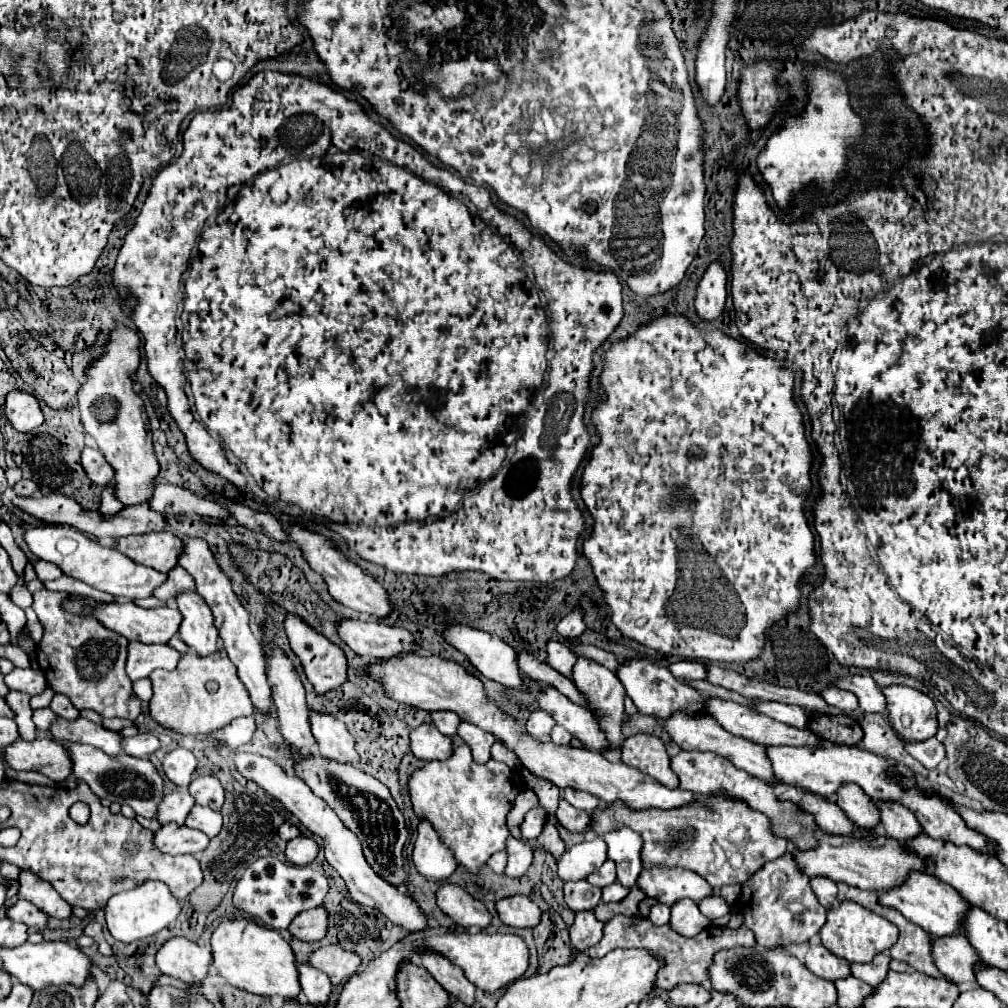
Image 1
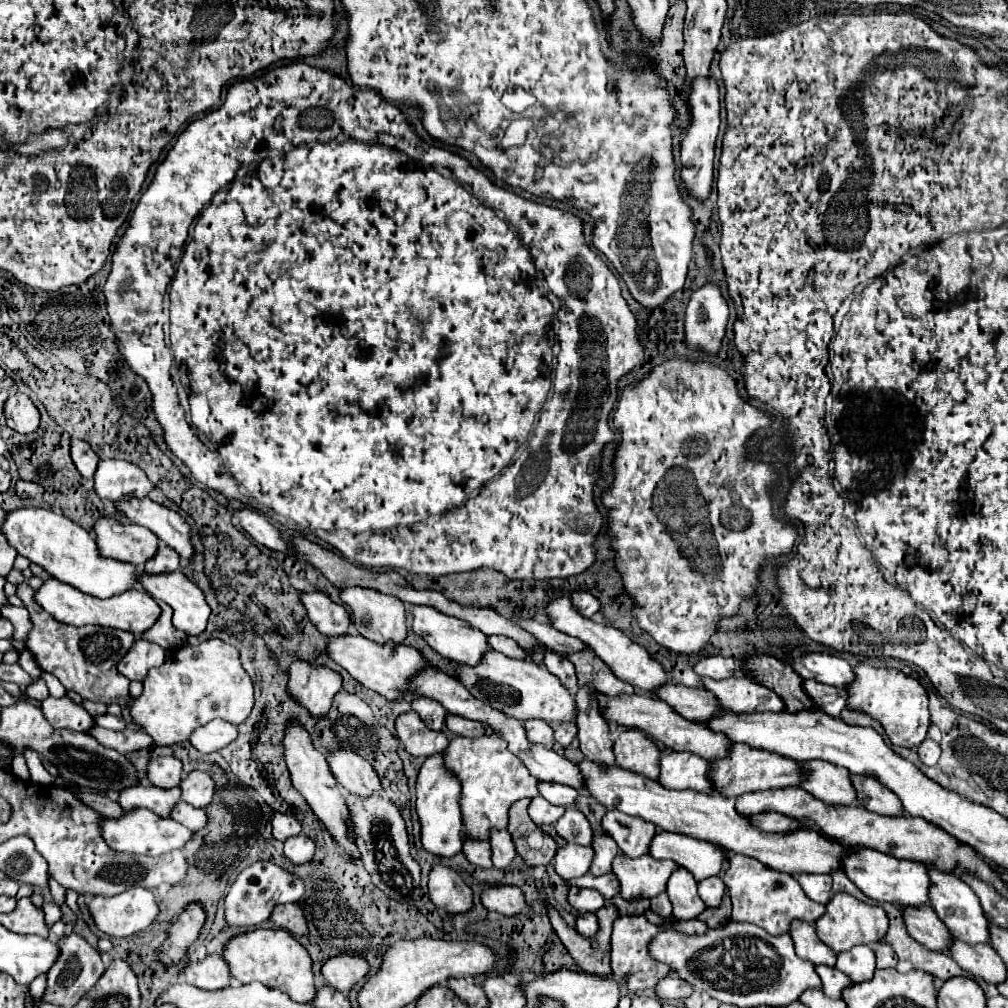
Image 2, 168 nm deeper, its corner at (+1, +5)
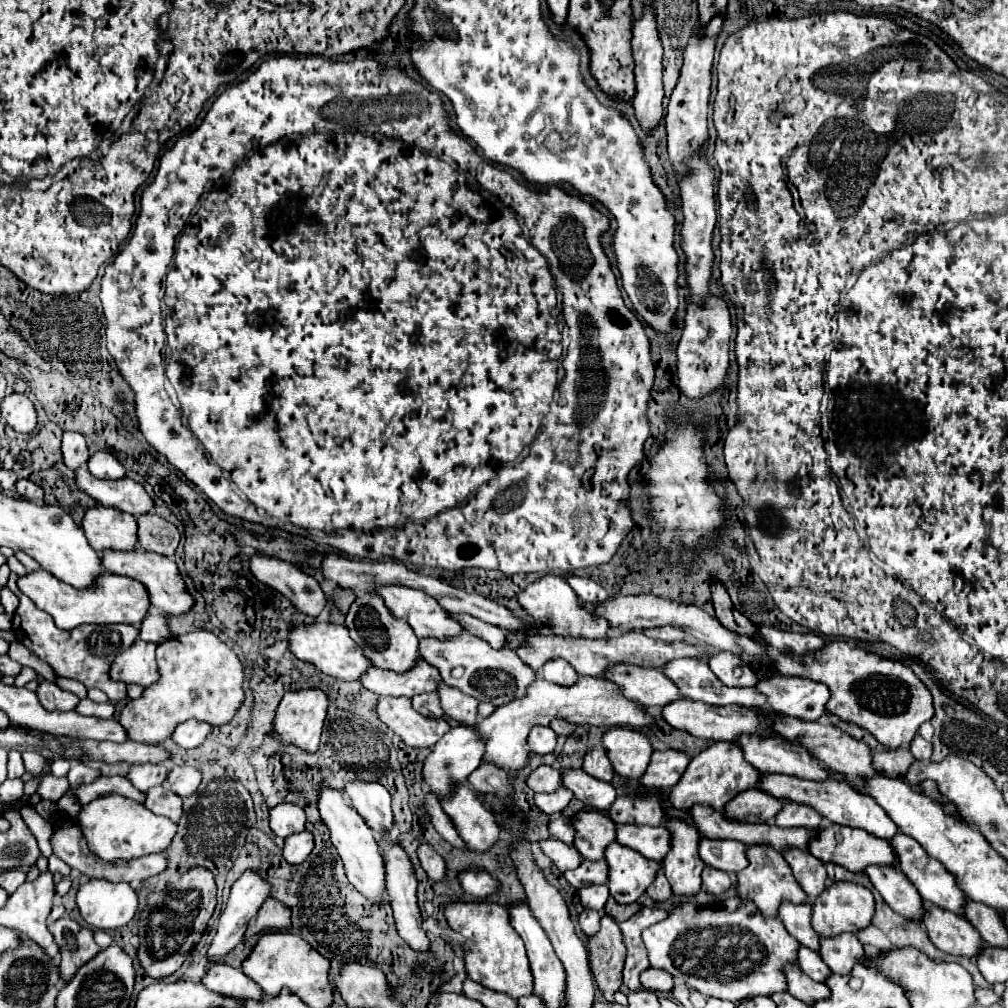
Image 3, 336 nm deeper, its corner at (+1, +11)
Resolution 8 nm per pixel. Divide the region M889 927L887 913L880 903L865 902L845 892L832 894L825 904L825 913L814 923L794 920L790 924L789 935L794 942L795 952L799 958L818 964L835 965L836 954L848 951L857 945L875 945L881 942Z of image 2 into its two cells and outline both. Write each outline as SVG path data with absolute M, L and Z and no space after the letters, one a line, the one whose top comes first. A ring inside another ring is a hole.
M845 892L832 894L825 904L825 913L813 923L818 939L823 941L835 953L848 951L857 945L875 945L881 942L889 927L887 913L880 903L865 902Z
M794 920L790 924L789 935L799 958L811 961L814 966L824 964L833 967L835 965L837 953L831 951L830 947L818 939L813 923Z

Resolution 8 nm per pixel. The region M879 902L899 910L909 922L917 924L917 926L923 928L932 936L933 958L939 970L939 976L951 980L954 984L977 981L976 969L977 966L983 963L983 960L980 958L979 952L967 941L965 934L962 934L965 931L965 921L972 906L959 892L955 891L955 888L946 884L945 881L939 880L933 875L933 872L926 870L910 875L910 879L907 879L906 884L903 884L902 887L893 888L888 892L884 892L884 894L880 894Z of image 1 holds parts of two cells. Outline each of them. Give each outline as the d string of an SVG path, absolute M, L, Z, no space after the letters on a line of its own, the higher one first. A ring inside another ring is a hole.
M926 870L914 873L902 887L893 888L879 895L881 904L899 910L909 922L926 930L932 939L944 939L947 936L962 935L965 921L970 913L971 904L945 881L939 880L933 872Z
M965 934L932 939L932 948L939 976L951 980L954 984L977 981L976 969L983 960L967 941Z

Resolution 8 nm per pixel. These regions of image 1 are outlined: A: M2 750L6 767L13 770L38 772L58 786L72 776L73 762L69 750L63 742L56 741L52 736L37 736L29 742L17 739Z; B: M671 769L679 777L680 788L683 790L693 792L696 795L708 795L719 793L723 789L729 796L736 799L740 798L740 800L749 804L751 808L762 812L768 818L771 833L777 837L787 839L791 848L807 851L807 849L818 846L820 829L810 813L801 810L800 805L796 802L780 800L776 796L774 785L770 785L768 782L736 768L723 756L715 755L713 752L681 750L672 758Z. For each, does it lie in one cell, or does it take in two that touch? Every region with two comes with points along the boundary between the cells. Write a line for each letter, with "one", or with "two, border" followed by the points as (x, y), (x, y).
A: one
B: one

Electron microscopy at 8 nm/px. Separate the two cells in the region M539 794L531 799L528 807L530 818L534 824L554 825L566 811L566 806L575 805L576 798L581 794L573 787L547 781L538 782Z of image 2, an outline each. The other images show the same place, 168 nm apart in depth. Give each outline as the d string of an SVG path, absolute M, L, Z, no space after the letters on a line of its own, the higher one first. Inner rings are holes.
M547 781L538 782L538 791L539 795L546 799L547 803L564 807L575 805L576 798L581 794L581 792L573 789L573 787Z
M539 794L534 799L531 799L528 807L530 818L532 818L534 824L539 826L555 826L555 823L557 823L558 819L561 819L565 811L566 807L547 803L546 799L543 799Z

